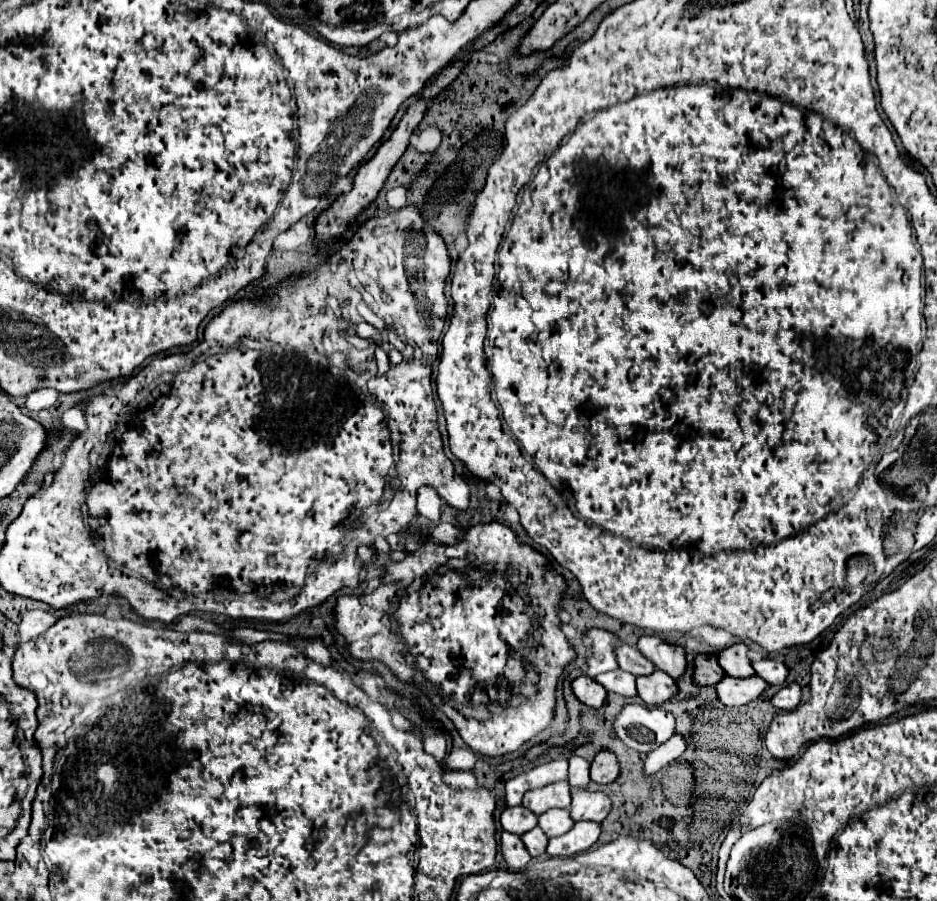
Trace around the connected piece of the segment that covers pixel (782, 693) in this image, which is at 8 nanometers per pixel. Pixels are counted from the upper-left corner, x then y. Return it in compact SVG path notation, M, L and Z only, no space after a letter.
M789 683L785 685L783 689L779 689L771 699L769 703L775 707L775 709L795 709L799 705L799 699L801 699L801 687L797 683Z

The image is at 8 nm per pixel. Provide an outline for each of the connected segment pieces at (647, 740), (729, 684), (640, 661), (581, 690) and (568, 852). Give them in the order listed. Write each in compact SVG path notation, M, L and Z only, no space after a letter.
M623 705L613 719L615 735L629 747L641 753L649 753L673 735L675 719L659 705Z
M725 675L715 685L715 691L717 691L717 697L721 699L723 705L737 707L737 705L745 705L745 703L757 699L765 691L765 687L767 687L767 683L761 681L761 677L757 677L757 675L745 677L745 679Z
M617 645L615 649L615 657L617 657L617 663L623 671L627 673L633 673L633 675L649 675L655 671L653 663L649 659L645 659L635 647L629 647L629 645Z
M577 677L573 683L571 683L571 689L573 689L573 695L579 699L579 703L583 705L589 705L593 709L601 707L605 697L607 697L607 691L601 689L601 685L597 681L593 681L591 677Z
M579 821L579 823L573 825L573 829L569 829L569 833L549 839L545 853L551 855L551 857L555 857L555 855L571 857L571 855L583 853L599 839L599 833L601 833L599 823Z

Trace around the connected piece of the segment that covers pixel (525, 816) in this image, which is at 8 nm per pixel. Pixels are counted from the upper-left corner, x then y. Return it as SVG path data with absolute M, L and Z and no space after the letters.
M521 805L519 807L505 807L499 821L501 821L503 831L521 835L521 833L525 833L537 825L537 815L525 807L521 807Z

